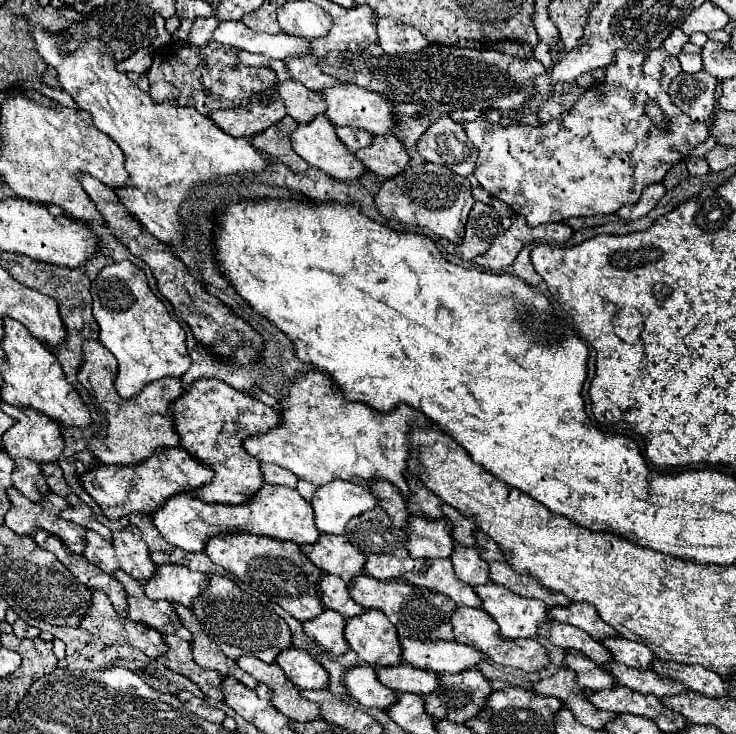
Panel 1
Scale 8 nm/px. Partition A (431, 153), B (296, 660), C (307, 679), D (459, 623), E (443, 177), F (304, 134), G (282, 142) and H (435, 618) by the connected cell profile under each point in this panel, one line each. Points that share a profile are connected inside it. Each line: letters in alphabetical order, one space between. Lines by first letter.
A
B C
D
E
F
G
H

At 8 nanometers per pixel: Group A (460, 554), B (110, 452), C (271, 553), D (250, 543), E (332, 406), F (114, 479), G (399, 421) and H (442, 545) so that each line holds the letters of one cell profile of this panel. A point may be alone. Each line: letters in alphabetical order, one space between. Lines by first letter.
A
B
C D
E G
F
H

